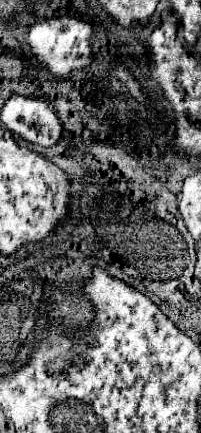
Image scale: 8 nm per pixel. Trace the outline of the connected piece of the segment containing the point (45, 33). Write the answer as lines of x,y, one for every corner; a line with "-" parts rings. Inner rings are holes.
54,16
54,18
34,18
26,26
26,42
32,50
32,56
36,62
46,67
47,70
57,76
69,74
75,69
82,69
92,62
90,52
90,36
92,28
88,28
86,22
72,18
72,16

